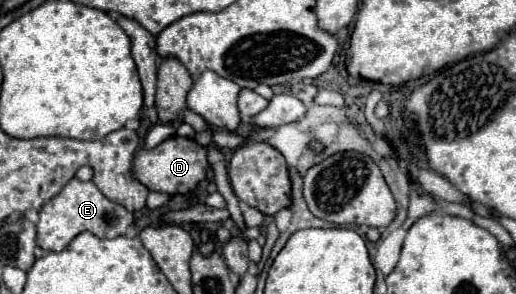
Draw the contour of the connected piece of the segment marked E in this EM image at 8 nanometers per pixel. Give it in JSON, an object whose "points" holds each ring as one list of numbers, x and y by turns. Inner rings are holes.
{"points":[[76,177,66,183,66,187,50,199,42,209,40,209,40,221,36,223,38,229,38,245,46,251,60,253,68,247,68,243,80,235,82,231,90,231,98,237,120,237,124,235,126,227,134,221,132,213,104,197,104,193,92,183,92,181,78,181]]}

